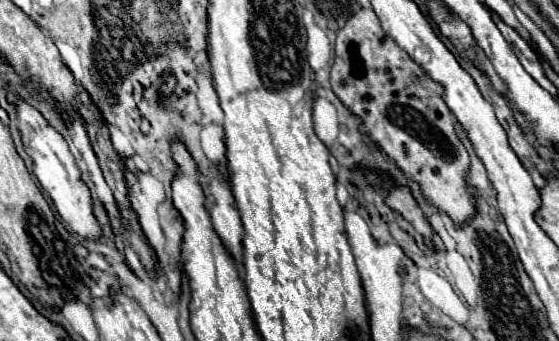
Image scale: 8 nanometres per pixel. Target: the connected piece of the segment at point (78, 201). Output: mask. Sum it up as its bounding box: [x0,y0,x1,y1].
[17,102,101,240]

